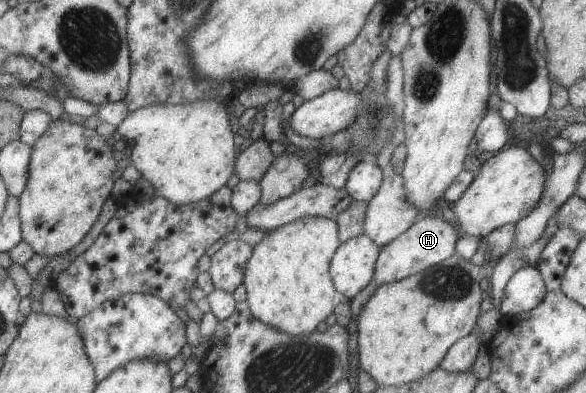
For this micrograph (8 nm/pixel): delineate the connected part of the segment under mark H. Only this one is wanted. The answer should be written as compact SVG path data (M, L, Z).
M420 216L406 231L400 233L390 243L379 247L373 273L373 279L377 287L398 281L431 265L440 263L454 254L454 243L457 239L457 231L448 220Z

